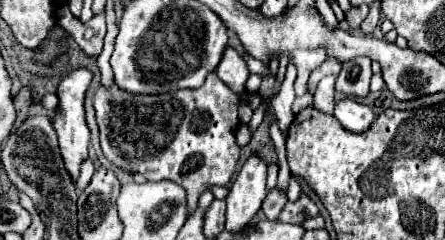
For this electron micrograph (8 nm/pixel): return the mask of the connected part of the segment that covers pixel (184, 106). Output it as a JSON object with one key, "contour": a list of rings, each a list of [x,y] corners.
{"contour":[[[212,72],[206,82],[196,90],[176,90],[164,94],[128,94],[116,84],[100,86],[94,92],[94,112],[100,128],[100,146],[108,162],[122,168],[130,174],[142,174],[146,180],[160,182],[172,180],[186,190],[188,216],[198,208],[198,198],[212,186],[226,186],[236,172],[238,162],[238,144],[236,144],[236,126],[238,126],[238,106],[248,102],[248,92],[234,94],[224,82]]]}

